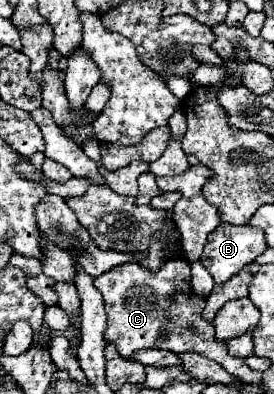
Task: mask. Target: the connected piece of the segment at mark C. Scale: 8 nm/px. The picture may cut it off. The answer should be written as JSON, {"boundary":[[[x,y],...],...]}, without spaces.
{"boundary":[[[181,259],[167,261],[161,265],[161,271],[151,273],[145,271],[141,265],[127,261],[99,275],[95,279],[95,287],[103,293],[105,299],[107,323],[109,323],[105,331],[105,339],[117,347],[121,357],[129,359],[133,351],[153,347],[157,339],[163,339],[161,331],[165,327],[165,307],[173,303],[169,299],[169,293],[185,291],[185,287],[191,287],[189,263]]]}

